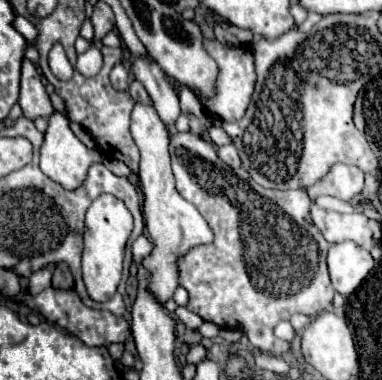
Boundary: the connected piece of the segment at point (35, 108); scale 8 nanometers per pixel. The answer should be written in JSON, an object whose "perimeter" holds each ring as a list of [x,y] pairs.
{"perimeter":[[[24,58],[22,62],[22,78],[20,78],[20,98],[18,98],[18,104],[24,112],[26,118],[34,120],[38,116],[42,118],[48,118],[54,108],[50,104],[50,98],[44,90],[44,84],[40,80],[40,74],[36,72],[34,64]]]}

